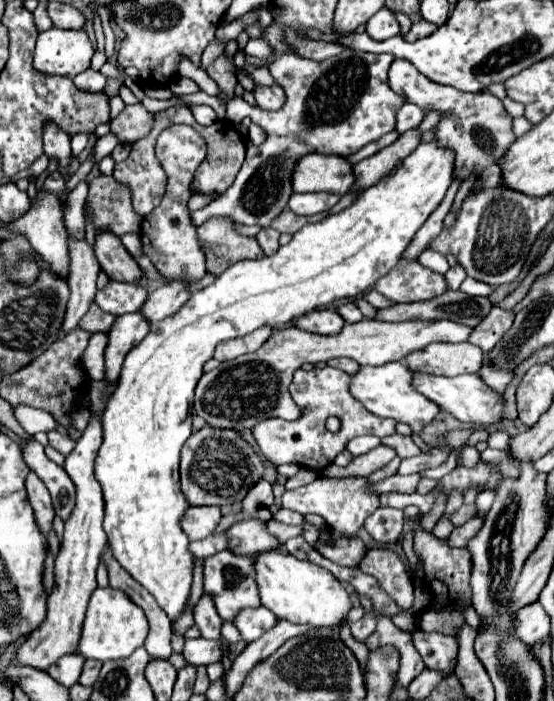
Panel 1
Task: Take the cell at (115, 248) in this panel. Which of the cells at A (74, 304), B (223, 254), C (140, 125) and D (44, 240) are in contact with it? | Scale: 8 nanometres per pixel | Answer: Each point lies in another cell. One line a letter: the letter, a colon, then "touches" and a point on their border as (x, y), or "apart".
A: touches (96, 258)
B: apart
C: apart
D: apart

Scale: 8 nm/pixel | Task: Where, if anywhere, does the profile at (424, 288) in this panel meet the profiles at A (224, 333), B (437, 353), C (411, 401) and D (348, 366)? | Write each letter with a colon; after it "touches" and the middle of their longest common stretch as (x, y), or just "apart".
A: touches (387, 272)
B: apart
C: apart
D: apart

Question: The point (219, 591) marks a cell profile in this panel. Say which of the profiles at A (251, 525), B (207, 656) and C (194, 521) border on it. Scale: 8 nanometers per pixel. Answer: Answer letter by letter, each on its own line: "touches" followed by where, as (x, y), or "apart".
A: touches (237, 554)
B: apart
C: apart

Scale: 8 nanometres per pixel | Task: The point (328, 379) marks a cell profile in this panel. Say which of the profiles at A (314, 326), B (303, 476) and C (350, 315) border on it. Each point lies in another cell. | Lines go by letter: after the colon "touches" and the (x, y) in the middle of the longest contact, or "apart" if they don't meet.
A: apart
B: touches (309, 468)
C: apart

